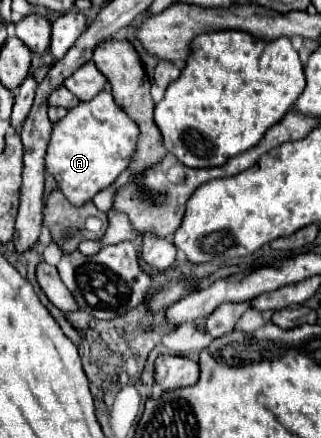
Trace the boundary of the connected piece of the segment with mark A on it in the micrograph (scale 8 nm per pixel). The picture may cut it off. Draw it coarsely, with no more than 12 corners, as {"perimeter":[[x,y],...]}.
{"perimeter":[[109,91],[53,125],[45,171],[71,205],[125,171],[137,123]]}

